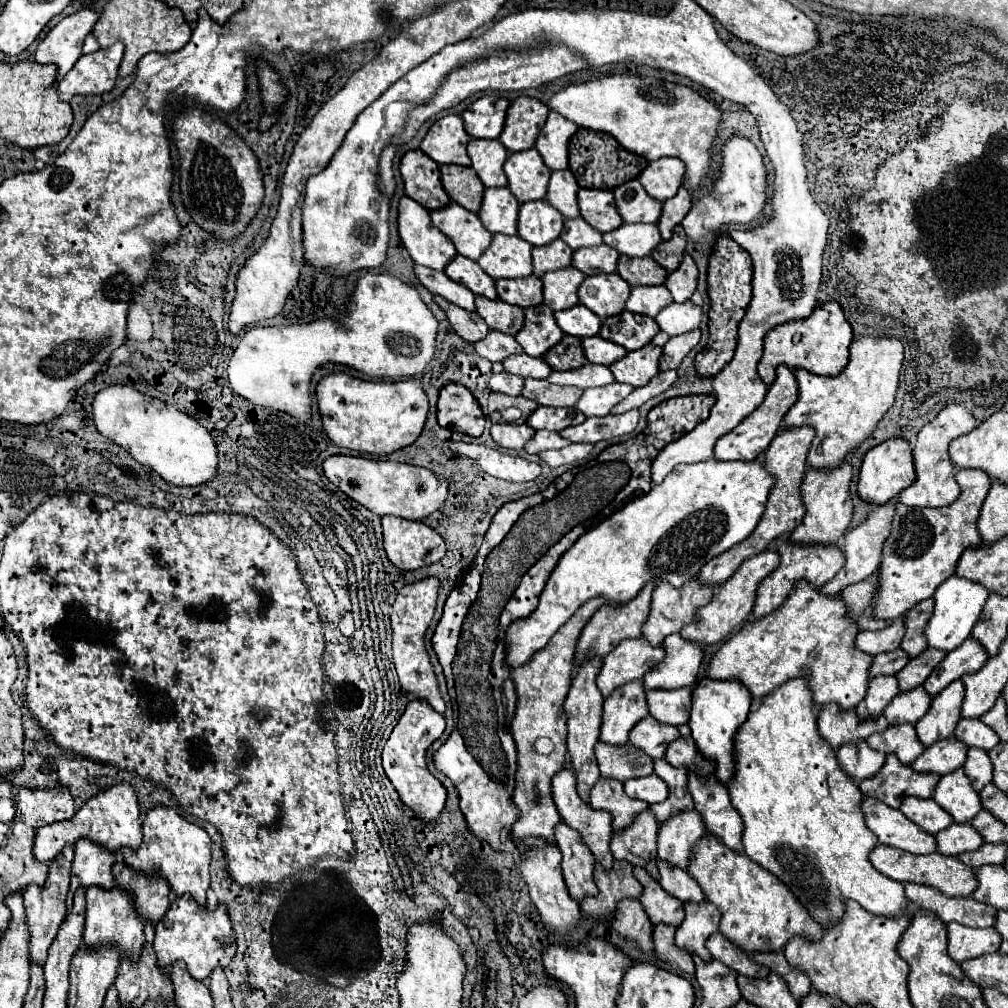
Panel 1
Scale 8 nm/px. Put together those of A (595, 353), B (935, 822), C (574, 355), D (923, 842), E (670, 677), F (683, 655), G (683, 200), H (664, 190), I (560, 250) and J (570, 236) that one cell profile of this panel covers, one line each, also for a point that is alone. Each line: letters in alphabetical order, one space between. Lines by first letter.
A
B
C
D
E F
G
H
I
J

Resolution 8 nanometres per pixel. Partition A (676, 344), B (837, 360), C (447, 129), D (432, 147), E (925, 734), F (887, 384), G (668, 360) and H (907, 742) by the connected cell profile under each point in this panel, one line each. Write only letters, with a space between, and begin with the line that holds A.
A G
B
C D
E
F
H

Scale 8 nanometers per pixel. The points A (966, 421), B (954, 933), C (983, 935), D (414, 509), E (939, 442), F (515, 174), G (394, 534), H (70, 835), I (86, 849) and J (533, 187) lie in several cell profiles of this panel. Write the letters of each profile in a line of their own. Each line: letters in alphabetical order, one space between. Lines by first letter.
A E
B C
D
F J
G
H
I

